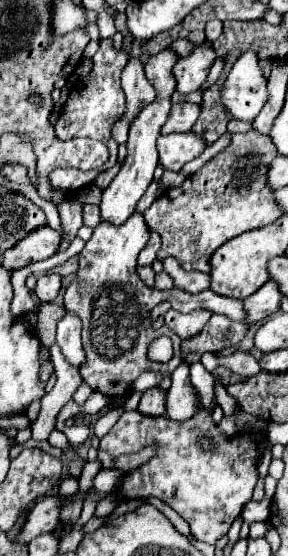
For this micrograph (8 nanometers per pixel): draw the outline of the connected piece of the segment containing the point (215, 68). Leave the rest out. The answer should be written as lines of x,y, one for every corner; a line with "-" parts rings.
216,61
213,63
212,67
210,68
208,78
206,79
206,82
201,86
201,90
205,91
206,88
209,88
212,84
214,84
217,79
219,78
219,75
222,73
223,69
225,67
224,61

